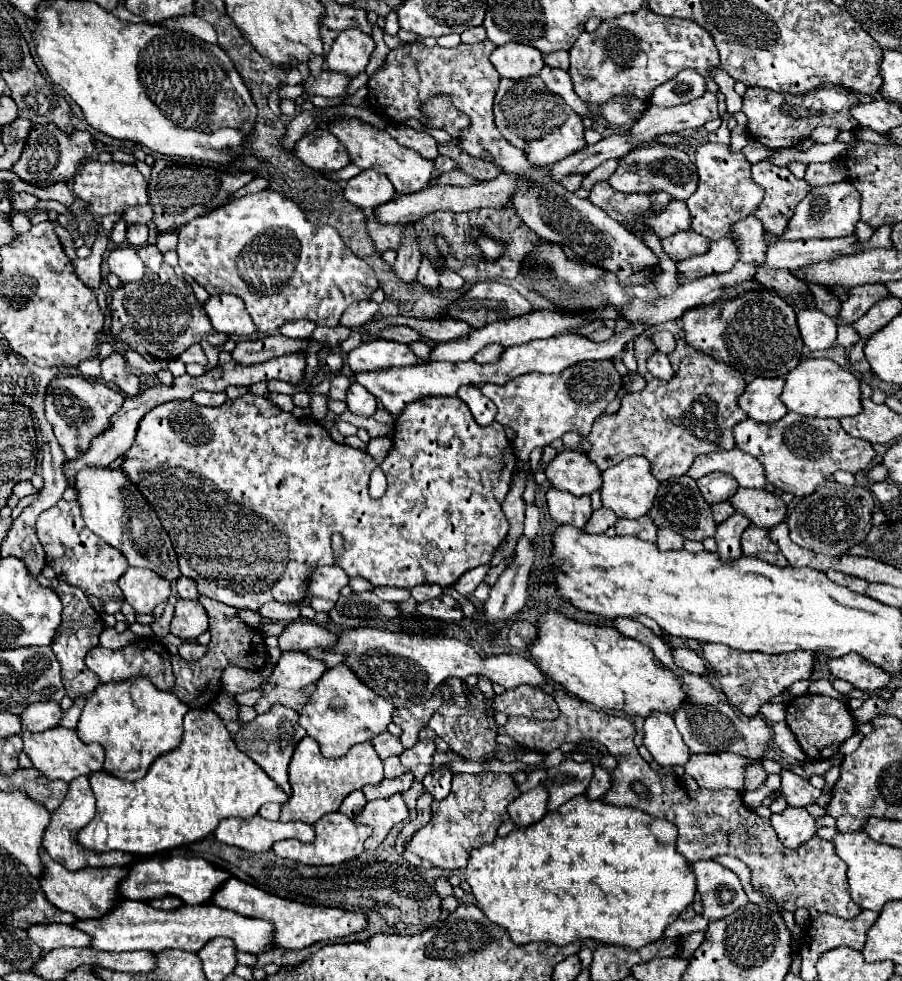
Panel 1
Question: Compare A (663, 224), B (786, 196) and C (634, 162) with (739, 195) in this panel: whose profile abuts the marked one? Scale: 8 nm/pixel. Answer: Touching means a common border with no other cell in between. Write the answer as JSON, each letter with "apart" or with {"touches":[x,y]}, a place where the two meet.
{"A":{"touches":[689,213]},"B":{"touches":[759,186]},"C":{"touches":[697,181]}}

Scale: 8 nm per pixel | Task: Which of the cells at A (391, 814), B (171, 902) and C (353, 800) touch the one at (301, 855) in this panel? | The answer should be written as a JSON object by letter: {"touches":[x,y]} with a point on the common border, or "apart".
{"A":{"touches":[369,835]},"B":"apart","C":{"touches":[346,815]}}

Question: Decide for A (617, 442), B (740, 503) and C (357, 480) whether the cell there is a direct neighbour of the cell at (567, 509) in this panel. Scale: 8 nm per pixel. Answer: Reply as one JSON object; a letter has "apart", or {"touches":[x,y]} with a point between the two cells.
{"A":"apart","B":"apart","C":"apart"}

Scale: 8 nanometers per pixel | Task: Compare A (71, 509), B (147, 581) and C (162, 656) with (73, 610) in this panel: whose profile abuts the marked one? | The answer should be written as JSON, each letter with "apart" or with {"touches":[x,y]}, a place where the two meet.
{"A":{"touches":[71,585]},"B":"apart","C":{"touches":[88,667]}}

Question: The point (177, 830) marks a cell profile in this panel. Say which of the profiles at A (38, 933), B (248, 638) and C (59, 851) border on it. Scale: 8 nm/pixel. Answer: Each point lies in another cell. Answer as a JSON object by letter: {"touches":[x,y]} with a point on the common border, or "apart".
{"A":"apart","B":{"touches":[199,708]},"C":{"touches":[89,821]}}

